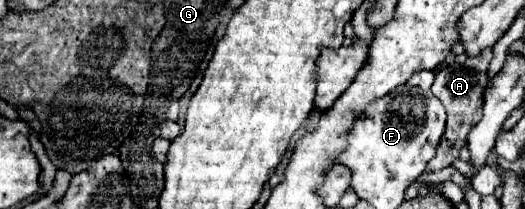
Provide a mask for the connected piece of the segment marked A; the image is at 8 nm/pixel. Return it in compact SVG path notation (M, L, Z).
M489 48L483 50L475 58L467 58L463 64L449 64L437 72L431 90L435 92L435 96L443 102L443 106L447 110L447 130L443 134L439 148L437 148L435 158L431 160L431 164L427 164L429 172L451 166L451 162L455 158L459 158L459 150L467 144L467 132L479 120L481 108L483 108L483 92L485 92L485 84L489 80L487 78L487 60L491 60Z

